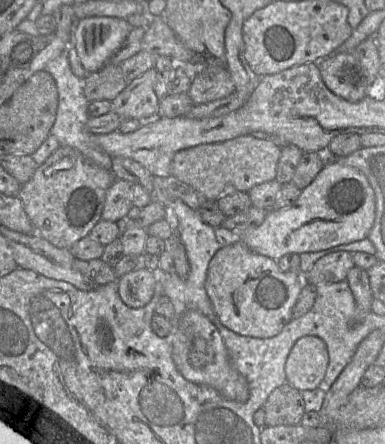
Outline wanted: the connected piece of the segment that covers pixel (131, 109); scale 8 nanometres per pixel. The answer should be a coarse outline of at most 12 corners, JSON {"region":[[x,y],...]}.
{"region":[[156,70],[131,81],[112,102],[125,119],[155,119]]}

